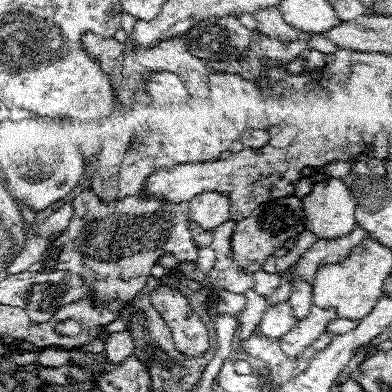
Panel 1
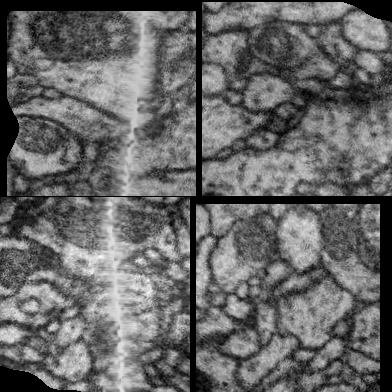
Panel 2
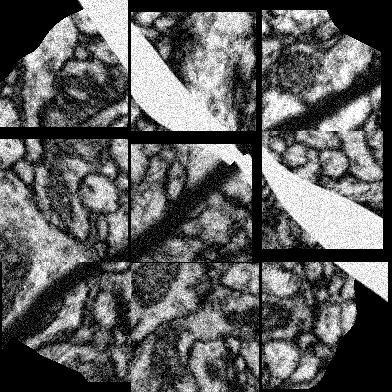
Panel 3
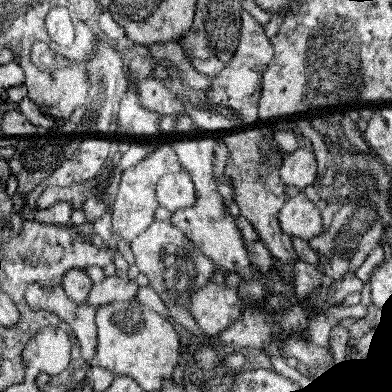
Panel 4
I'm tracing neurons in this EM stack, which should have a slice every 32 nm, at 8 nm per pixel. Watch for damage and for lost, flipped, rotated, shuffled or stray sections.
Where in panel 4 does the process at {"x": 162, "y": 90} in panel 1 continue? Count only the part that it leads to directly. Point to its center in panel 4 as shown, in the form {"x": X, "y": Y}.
{"x": 299, "y": 169}

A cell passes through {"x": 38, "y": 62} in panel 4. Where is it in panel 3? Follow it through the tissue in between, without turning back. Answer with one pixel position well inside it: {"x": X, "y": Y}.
{"x": 161, "y": 359}

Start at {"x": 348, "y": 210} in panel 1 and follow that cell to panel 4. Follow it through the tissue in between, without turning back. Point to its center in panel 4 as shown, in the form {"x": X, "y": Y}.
{"x": 214, "y": 308}

